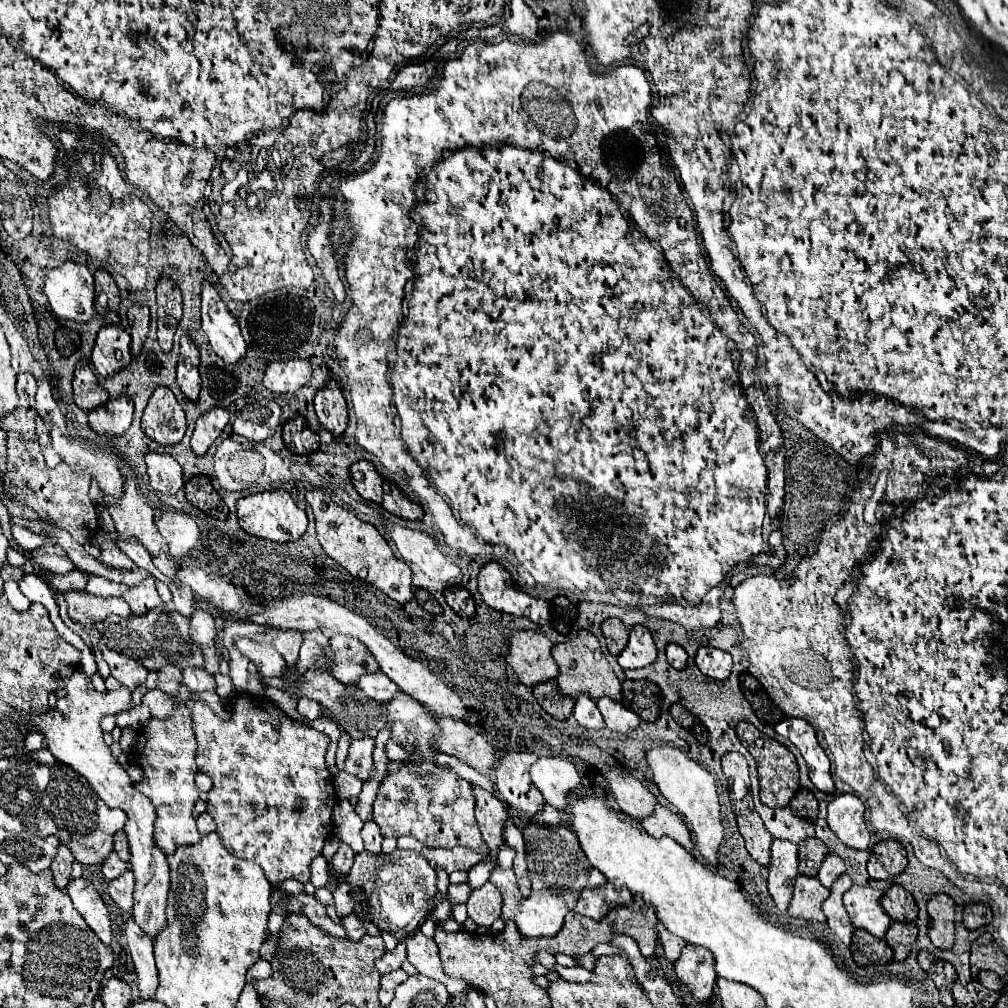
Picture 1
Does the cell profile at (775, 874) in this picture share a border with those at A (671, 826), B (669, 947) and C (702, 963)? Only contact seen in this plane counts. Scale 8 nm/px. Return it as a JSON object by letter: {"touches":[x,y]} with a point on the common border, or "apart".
{"A":"apart","B":"apart","C":"apart"}

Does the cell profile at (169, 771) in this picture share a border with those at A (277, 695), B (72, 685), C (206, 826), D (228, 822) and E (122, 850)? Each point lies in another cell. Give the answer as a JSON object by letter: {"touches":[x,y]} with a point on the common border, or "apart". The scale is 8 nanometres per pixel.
{"A":"apart","B":{"touches":[154,819]},"C":{"touches":[196,828]},"D":{"touches":[194,736]},"E":"apart"}

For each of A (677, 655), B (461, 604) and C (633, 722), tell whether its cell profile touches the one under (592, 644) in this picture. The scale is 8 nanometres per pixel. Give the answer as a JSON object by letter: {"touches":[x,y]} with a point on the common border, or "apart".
{"A":"apart","B":"apart","C":{"touches":[609,696]}}

